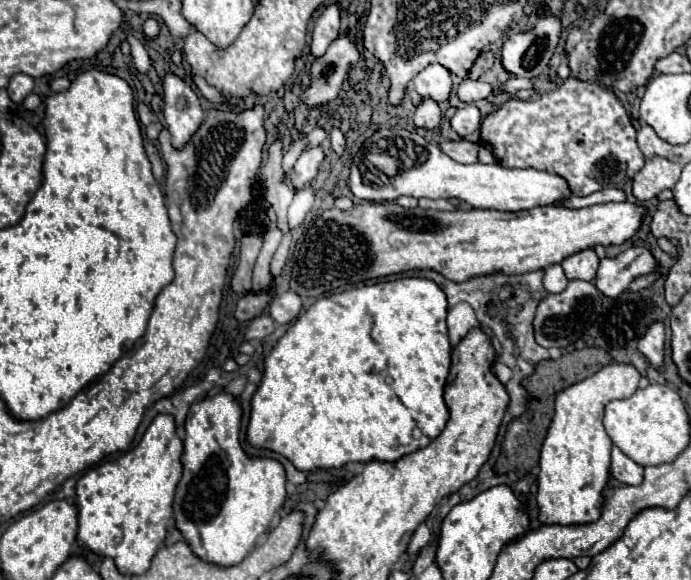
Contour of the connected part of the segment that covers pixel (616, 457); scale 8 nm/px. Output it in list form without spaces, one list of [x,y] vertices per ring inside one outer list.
[[[613,447],[611,453],[611,475],[623,485],[641,485],[643,483],[643,467],[629,459],[623,451]]]

